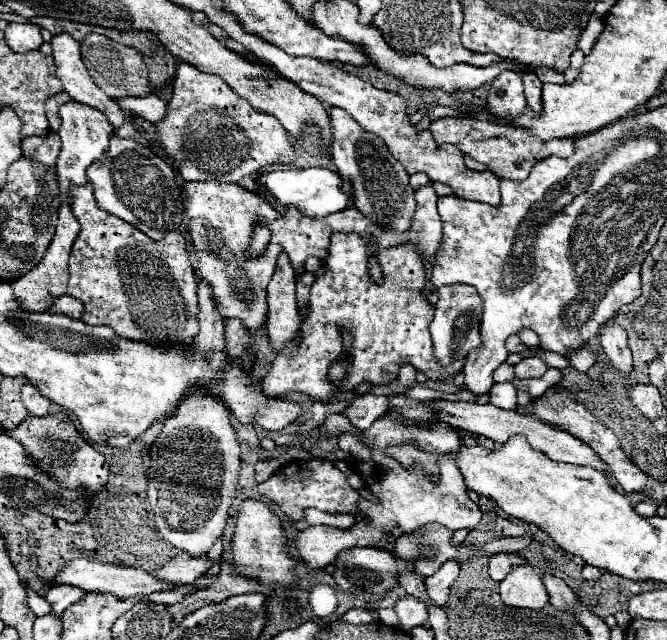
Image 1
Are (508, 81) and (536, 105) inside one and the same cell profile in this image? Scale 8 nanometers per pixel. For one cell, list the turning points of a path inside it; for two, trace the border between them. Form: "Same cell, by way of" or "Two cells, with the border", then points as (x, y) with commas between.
Two cells, with the border (522, 76), (524, 84), (524, 93), (527, 99), (527, 108)

